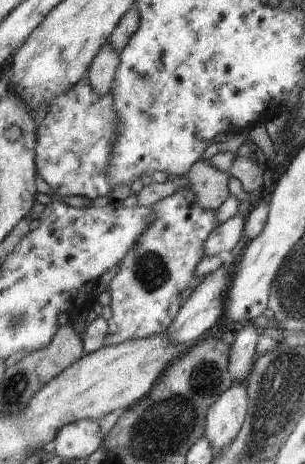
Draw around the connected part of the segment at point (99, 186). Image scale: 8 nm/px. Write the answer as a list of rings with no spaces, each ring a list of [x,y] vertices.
[[[86,77],[77,82],[68,92],[55,96],[49,101],[45,117],[38,123],[37,143],[35,145],[35,164],[37,175],[49,185],[54,194],[60,197],[79,196],[89,199],[107,196],[113,189],[107,183],[107,163],[111,161],[111,151],[115,151],[115,141],[119,141],[119,111],[111,93],[106,96],[95,95]]]

